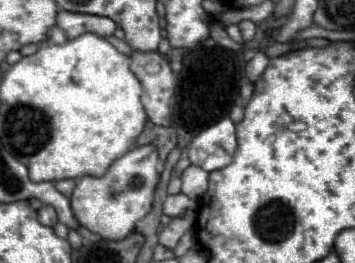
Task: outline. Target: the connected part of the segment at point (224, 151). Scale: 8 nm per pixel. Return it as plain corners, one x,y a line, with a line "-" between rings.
221,118
191,140
189,160
193,166
203,168
205,172
221,170
231,164
235,148
235,124
231,122
231,118

